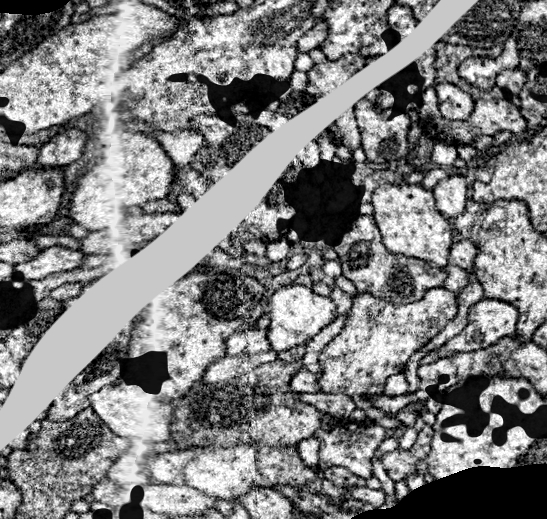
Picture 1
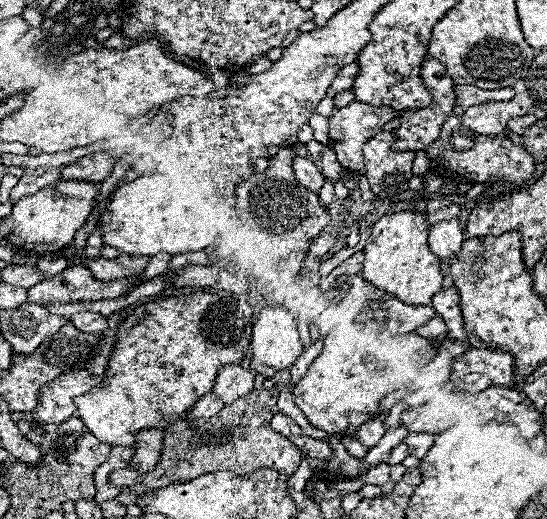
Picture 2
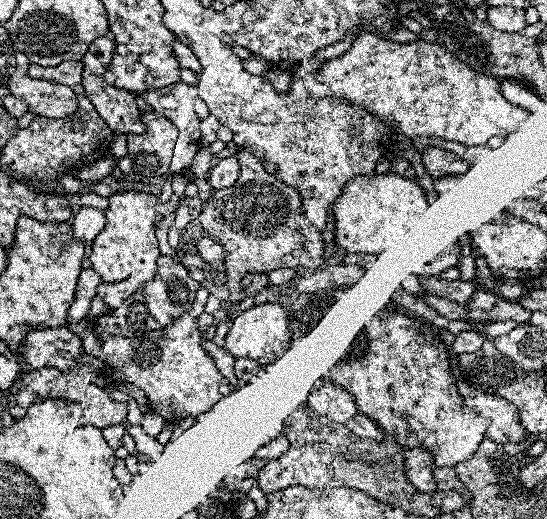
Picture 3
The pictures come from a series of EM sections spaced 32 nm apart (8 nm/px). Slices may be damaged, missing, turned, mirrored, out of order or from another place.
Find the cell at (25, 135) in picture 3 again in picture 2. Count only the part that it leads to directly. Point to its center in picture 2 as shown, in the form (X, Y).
(493, 160)

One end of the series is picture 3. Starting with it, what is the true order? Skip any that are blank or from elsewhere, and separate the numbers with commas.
3, 2, 1

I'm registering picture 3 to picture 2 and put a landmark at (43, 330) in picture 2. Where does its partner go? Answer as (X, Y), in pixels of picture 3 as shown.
(513, 352)

